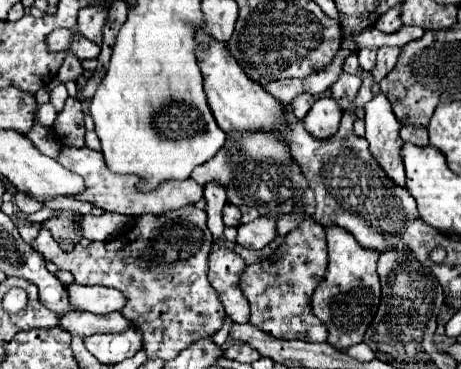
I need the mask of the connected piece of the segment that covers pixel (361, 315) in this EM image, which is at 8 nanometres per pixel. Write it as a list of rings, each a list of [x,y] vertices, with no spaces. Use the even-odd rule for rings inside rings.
[[[326,229],[328,241],[328,267],[326,277],[322,277],[320,285],[312,295],[312,313],[326,325],[328,343],[340,351],[362,343],[364,331],[372,323],[372,317],[380,303],[380,283],[376,273],[378,255],[374,249],[364,249],[352,233],[344,233],[344,229]]]

